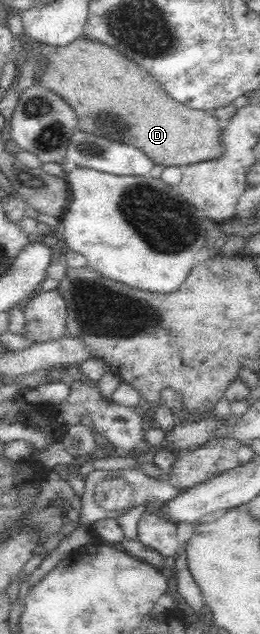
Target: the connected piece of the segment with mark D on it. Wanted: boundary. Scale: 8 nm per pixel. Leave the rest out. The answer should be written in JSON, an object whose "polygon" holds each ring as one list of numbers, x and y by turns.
{"polygon":[[84,36,66,47,36,45,35,51,45,58,45,69,39,71,37,81,57,93,74,110,78,117,78,130,134,145,155,164,165,166,189,166,191,163,214,159,226,152,219,141,222,127,212,113,194,110,172,100,163,91,162,84,156,83,154,76,120,51]]}

